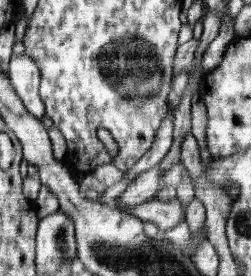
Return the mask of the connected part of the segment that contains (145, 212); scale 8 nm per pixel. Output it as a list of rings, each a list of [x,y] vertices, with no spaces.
[[[177,197],[170,201],[158,200],[154,202],[150,199],[138,207],[124,207],[124,212],[142,223],[154,223],[159,229],[171,229],[178,226],[186,214],[186,210],[182,208]]]

